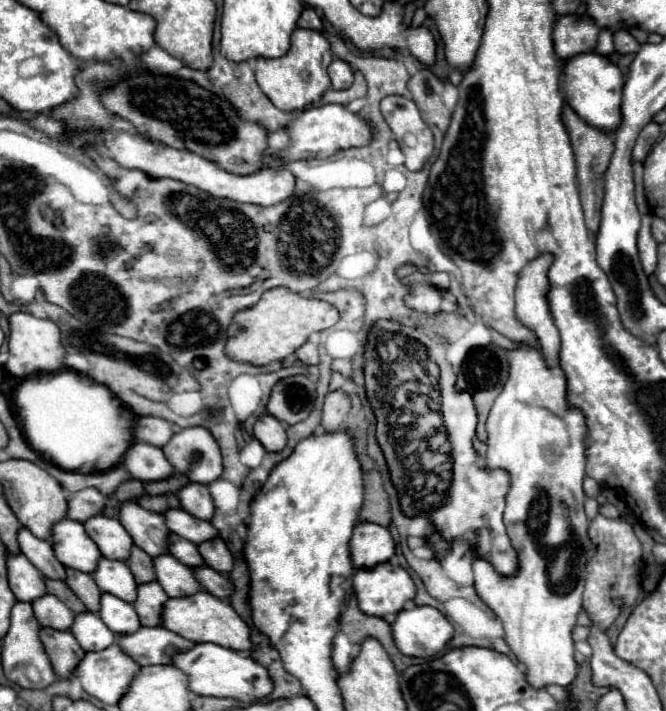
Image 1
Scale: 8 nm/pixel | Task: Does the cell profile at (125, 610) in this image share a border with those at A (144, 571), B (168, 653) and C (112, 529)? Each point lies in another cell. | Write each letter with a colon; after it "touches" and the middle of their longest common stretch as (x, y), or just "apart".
A: apart
B: touches (129, 633)
C: apart

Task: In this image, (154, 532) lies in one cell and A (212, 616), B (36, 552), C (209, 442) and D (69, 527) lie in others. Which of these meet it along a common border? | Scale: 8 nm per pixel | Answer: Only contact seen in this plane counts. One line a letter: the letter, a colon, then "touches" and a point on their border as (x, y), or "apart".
A: apart
B: apart
C: apart
D: apart

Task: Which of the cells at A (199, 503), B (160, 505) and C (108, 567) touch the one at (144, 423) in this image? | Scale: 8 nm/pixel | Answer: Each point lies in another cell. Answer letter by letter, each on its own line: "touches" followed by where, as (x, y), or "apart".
A: apart
B: apart
C: apart

